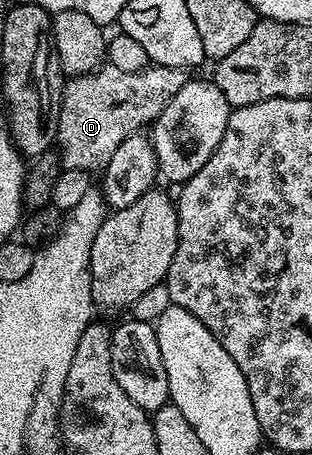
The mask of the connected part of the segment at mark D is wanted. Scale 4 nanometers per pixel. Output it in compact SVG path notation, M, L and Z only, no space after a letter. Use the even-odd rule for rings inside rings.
M101 64L88 74L68 78L60 90L60 115L56 121L54 143L61 167L66 170L103 171L118 144L141 127L151 127L162 108L178 96L189 80L189 75L183 70L155 64L145 66L139 74Z

